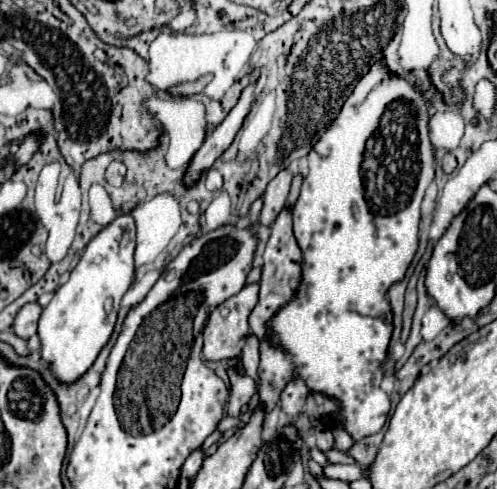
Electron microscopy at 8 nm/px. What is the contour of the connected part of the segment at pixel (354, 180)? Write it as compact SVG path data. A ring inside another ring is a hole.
M374 63L370 67L370 71L358 81L356 89L352 91L352 95L348 97L348 101L342 105L336 121L328 127L328 131L324 133L324 137L320 137L316 149L310 151L308 155L310 161L310 173L302 183L302 191L300 197L296 201L296 205L292 207L292 215L294 215L294 235L296 241L302 249L304 261L302 261L302 279L298 289L294 291L294 297L266 323L266 337L260 339L260 365L258 365L258 375L260 375L260 383L258 383L258 395L260 395L260 407L264 409L264 413L270 413L278 401L280 395L284 391L284 387L294 381L294 379L302 379L308 389L312 389L314 393L322 393L334 401L338 401L340 405L340 425L350 433L350 437L354 439L354 443L362 441L368 435L376 435L390 413L390 397L388 393L384 393L380 389L382 377L384 377L384 361L388 357L388 345L390 345L390 337L392 337L392 307L390 301L386 297L388 289L392 285L396 285L398 281L404 279L416 251L418 251L418 223L420 223L420 203L424 199L424 191L426 187L432 183L434 179L434 153L432 153L432 145L428 139L428 105L426 99L420 95L420 91L410 85L406 79L402 77L392 77L388 73L388 69L384 69L384 65ZM374 137L374 147L368 145L368 141Z

